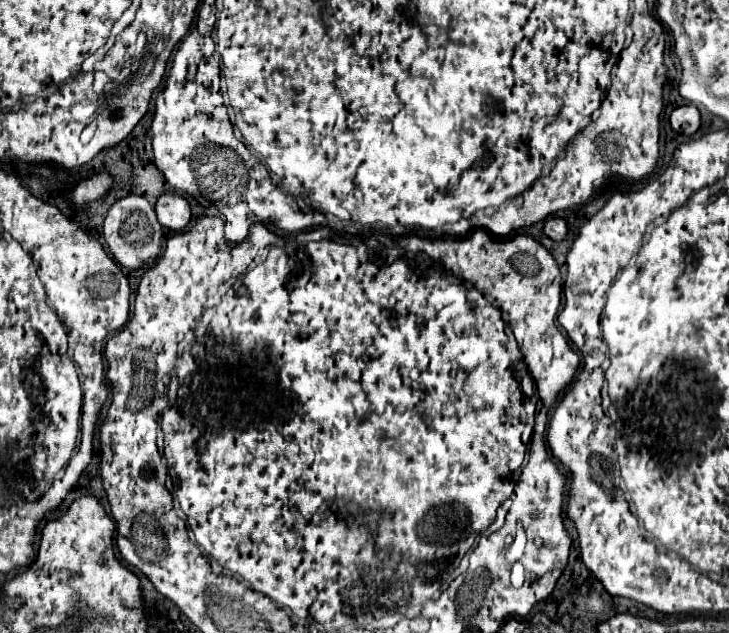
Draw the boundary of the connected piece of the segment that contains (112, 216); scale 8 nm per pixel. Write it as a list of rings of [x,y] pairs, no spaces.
[[[127,195],[109,209],[103,225],[103,235],[115,259],[129,269],[141,269],[153,265],[153,261],[157,261],[157,255],[161,255],[163,225],[157,221],[151,203],[139,195]]]

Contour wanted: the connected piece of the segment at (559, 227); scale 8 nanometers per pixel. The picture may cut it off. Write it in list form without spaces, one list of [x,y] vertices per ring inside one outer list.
[[[555,217],[555,219],[549,219],[545,223],[545,235],[551,237],[553,241],[563,241],[567,237],[567,231],[569,231],[569,225],[565,219],[561,217]]]

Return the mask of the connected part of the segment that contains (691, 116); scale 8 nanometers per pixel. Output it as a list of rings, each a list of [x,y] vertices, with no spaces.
[[[681,105],[671,113],[671,127],[681,135],[693,135],[701,127],[701,115],[693,105]]]

